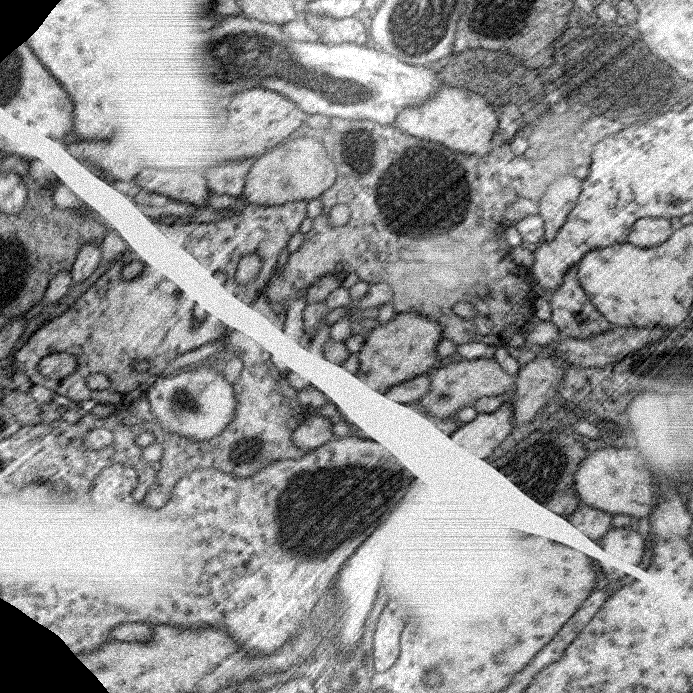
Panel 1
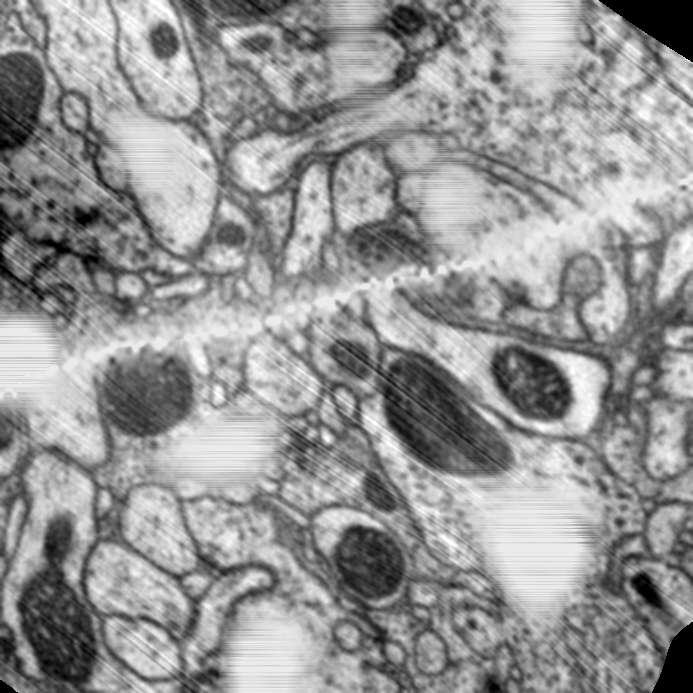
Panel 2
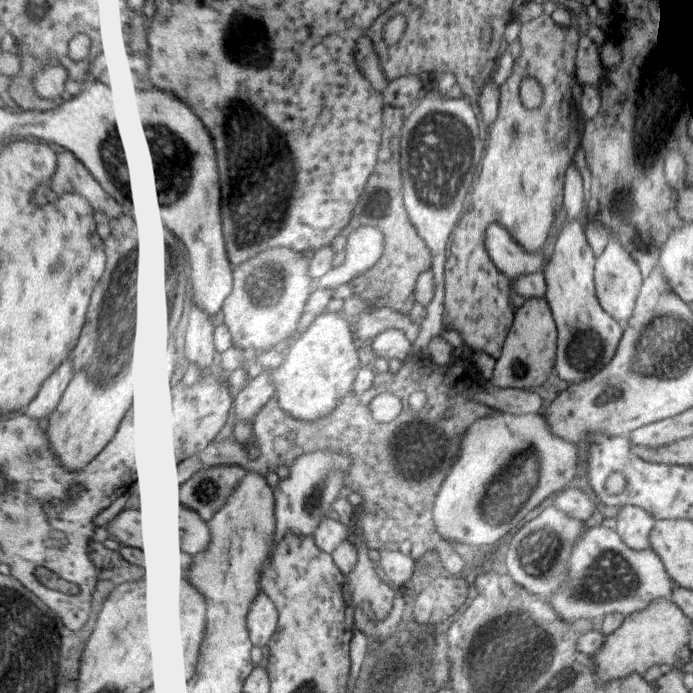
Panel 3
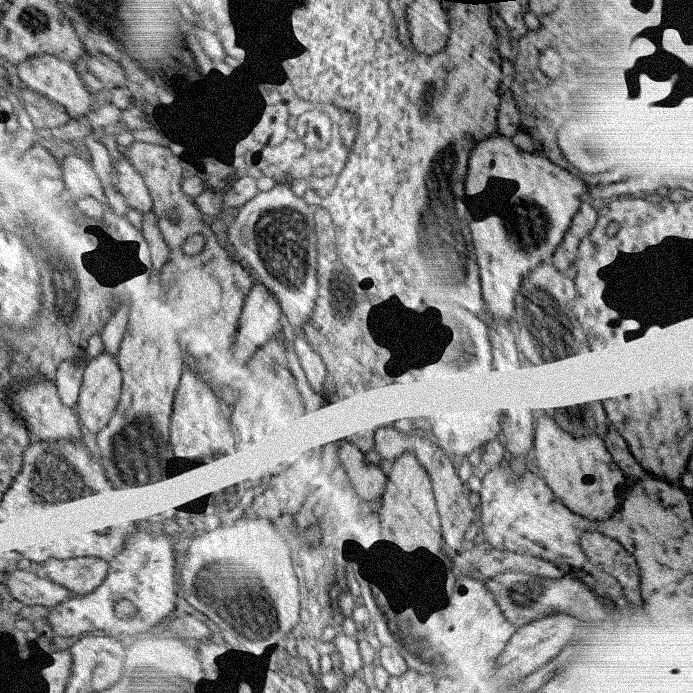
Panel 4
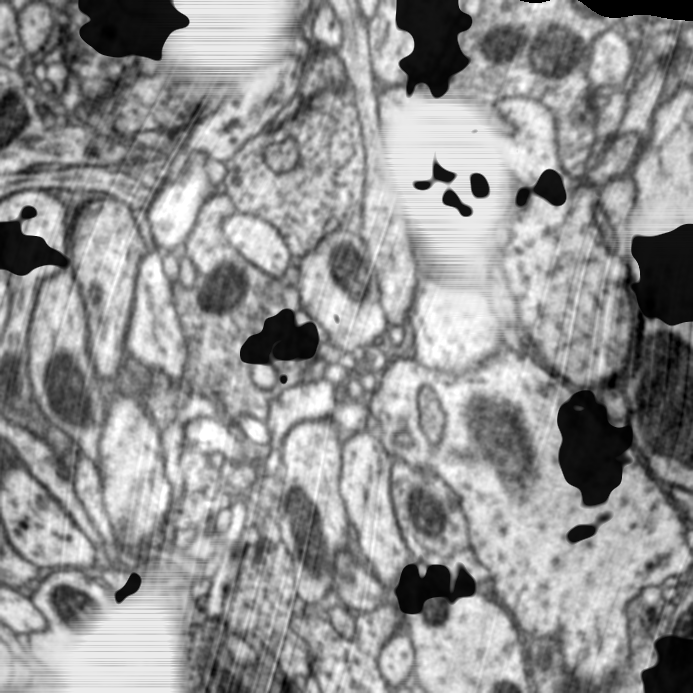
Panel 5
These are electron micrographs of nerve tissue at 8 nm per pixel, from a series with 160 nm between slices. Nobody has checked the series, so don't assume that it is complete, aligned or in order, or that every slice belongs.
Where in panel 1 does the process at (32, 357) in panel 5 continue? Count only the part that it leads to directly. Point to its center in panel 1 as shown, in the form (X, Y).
(298, 169)

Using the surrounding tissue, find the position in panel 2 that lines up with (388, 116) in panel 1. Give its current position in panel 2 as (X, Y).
(75, 448)

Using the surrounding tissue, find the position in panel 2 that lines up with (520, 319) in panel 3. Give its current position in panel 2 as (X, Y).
(191, 542)

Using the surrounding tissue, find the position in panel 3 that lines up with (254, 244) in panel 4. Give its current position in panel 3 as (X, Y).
(466, 150)

